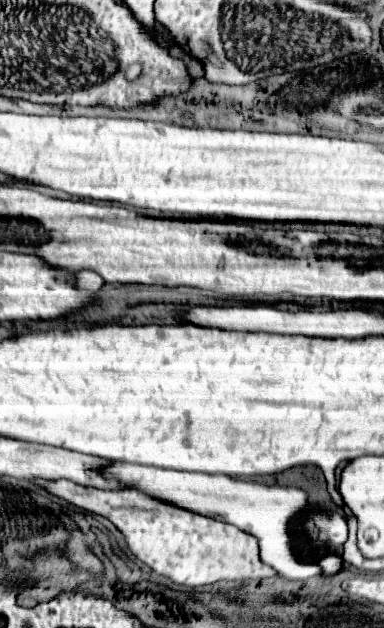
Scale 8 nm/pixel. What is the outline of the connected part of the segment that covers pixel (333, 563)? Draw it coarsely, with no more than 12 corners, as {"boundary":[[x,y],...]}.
{"boundary":[[338,554],[320,560],[324,574],[336,574],[342,568]]}

